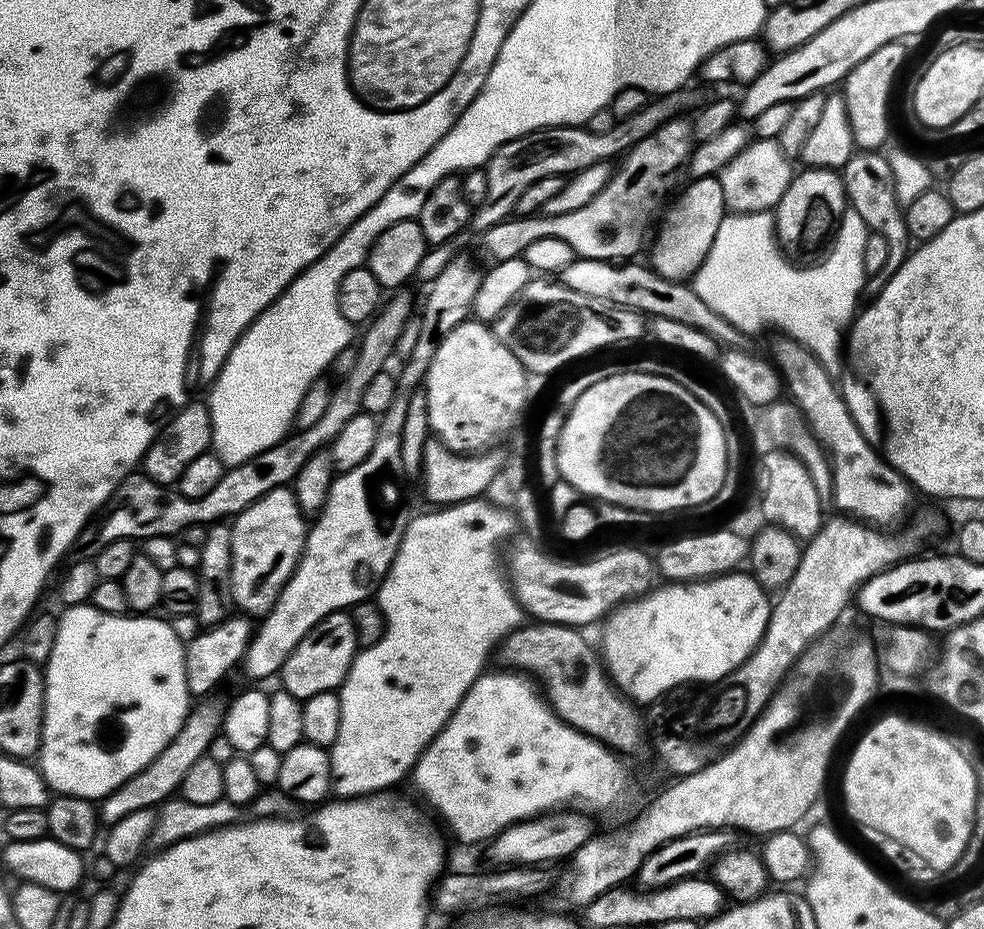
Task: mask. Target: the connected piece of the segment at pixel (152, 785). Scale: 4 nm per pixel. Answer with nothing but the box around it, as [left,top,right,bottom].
[98,702,225,825]

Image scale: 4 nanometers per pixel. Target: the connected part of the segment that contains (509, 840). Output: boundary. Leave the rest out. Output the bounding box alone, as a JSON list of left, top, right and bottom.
[486,810,594,868]

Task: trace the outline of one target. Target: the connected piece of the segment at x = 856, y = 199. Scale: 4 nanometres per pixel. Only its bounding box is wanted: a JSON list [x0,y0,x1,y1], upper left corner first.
[842,150,910,297]

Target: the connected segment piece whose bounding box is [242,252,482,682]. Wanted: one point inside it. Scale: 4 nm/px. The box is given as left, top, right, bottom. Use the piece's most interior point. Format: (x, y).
(346, 554)

